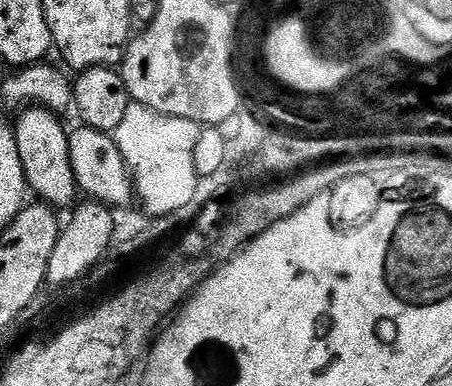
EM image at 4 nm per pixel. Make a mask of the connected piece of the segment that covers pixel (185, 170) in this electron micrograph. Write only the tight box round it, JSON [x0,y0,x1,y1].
[114,102,202,216]

